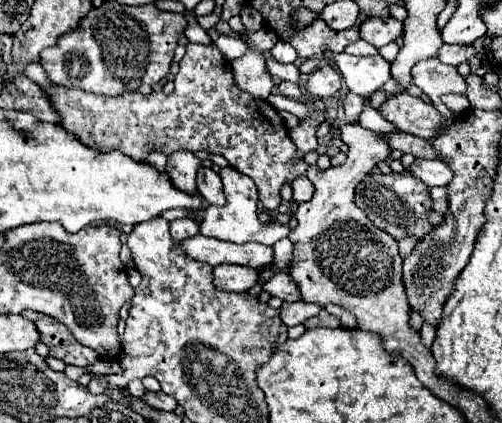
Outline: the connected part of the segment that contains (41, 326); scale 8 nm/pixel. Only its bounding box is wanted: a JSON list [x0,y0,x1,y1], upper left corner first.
[22,311,100,367]

